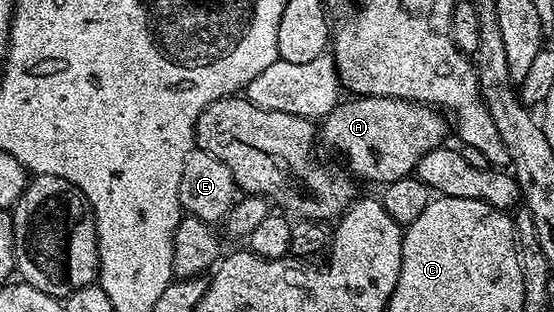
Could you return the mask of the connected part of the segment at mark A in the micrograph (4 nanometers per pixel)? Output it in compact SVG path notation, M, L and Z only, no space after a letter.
M359 96L349 99L341 101L323 118L320 134L321 137L323 134L328 145L343 152L349 166L366 180L378 181L382 186L398 181L417 169L420 158L424 158L428 150L436 150L447 143L446 120L438 113L441 111L437 107L387 96Z

